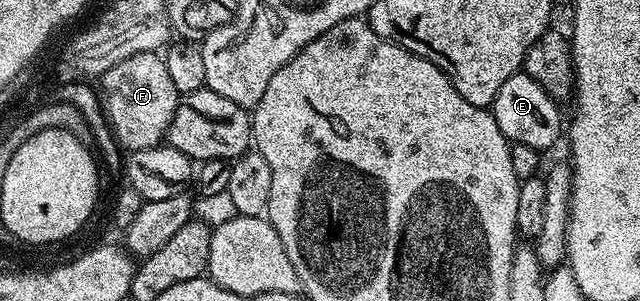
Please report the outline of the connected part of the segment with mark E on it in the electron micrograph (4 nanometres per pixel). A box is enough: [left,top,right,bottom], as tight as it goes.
[489,71,565,151]

